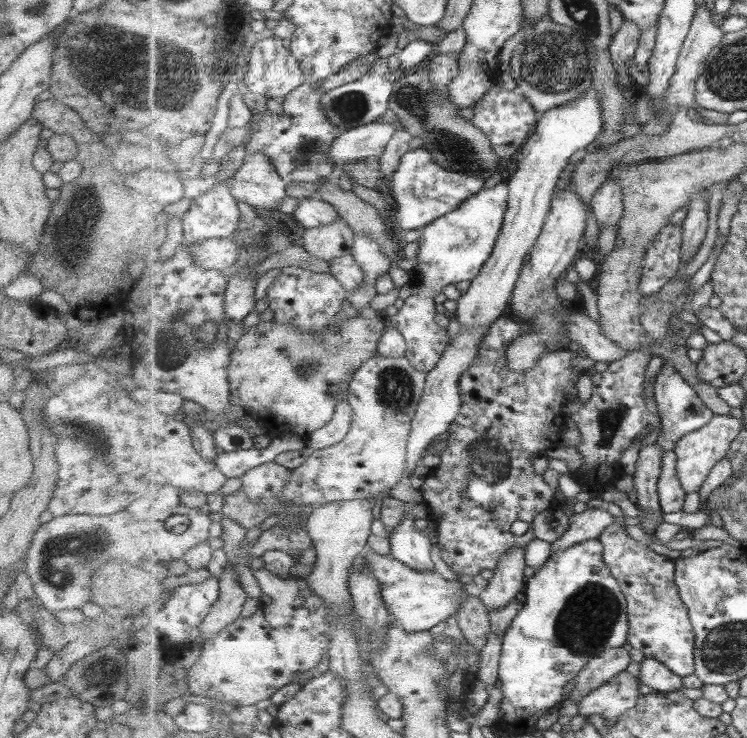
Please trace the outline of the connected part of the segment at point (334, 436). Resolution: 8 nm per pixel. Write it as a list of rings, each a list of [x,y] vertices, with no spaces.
[[[349,383],[342,386],[339,403],[335,416],[322,429],[316,430],[311,436],[307,445],[314,450],[323,450],[335,444],[343,442],[352,427],[353,409],[350,405]]]

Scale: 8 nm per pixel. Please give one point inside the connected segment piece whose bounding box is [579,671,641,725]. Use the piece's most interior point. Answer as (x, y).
(613, 699)

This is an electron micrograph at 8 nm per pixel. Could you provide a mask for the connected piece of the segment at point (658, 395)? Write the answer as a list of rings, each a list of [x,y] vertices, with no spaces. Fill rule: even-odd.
[[[665,361],[665,366],[661,367],[661,373],[656,378],[654,385],[655,401],[659,419],[662,424],[661,435],[655,442],[662,448],[663,453],[674,451],[677,443],[686,435],[707,426],[716,415],[698,395],[696,388],[691,386],[683,375],[676,369],[671,361]]]

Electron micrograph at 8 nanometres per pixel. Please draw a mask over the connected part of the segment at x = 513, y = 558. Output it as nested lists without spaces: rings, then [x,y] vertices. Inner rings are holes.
[[[515,547],[499,559],[499,566],[488,580],[484,590],[478,592],[488,610],[501,611],[515,596],[524,593],[527,584],[525,565],[527,548]]]

